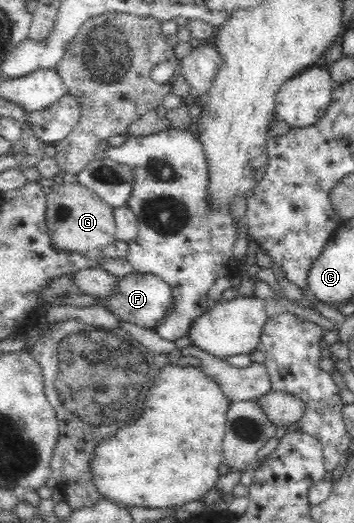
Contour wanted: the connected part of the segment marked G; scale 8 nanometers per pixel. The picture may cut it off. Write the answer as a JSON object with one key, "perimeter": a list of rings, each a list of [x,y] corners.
{"perimeter":[[[78,182],[57,183],[52,187],[52,192],[47,195],[45,220],[51,244],[58,251],[75,251],[82,254],[90,249],[104,251],[105,247],[115,240],[113,208],[104,204],[91,189]]]}

